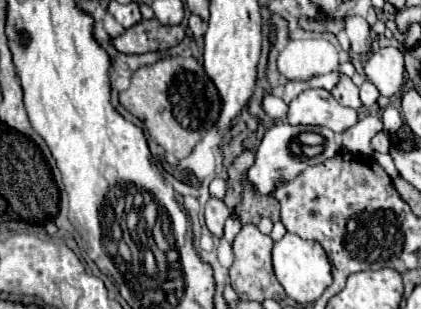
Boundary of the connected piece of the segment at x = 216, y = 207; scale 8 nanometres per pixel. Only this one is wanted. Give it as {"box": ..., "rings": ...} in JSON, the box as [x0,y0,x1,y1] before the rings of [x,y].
{"box":[205,197,231,237],"rings":[[[211,197],[211,199],[207,201],[207,205],[205,205],[205,223],[207,223],[207,229],[209,229],[213,235],[217,235],[217,237],[223,235],[223,223],[225,223],[225,219],[227,219],[229,215],[231,215],[231,213],[229,213],[227,205],[223,203],[223,199]]]}

